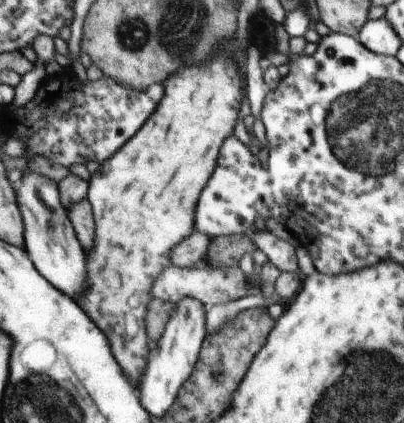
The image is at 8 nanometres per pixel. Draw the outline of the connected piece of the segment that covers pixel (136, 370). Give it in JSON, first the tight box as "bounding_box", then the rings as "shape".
{"bounding_box":[76,47,244,391],"shape":[[[225,47],[225,51],[221,51],[203,67],[179,69],[175,75],[171,75],[171,79],[165,81],[165,97],[145,127],[141,127],[141,131],[137,131],[137,135],[129,139],[121,151],[117,151],[117,155],[101,163],[99,171],[91,175],[88,181],[87,199],[93,205],[92,211],[95,211],[95,237],[93,249],[87,257],[85,291],[81,291],[76,302],[107,335],[111,353],[135,391],[140,387],[149,359],[145,321],[148,305],[153,301],[151,287],[155,277],[171,265],[171,249],[195,232],[195,205],[199,193],[215,169],[221,143],[233,134],[244,93],[243,81],[239,78],[235,63],[231,61],[229,47]]]}

